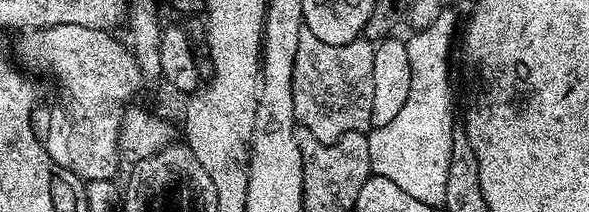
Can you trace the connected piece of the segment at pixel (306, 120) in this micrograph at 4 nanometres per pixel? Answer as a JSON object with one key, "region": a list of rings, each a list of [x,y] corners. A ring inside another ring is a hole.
{"region":[[[305,28],[298,33],[292,71],[294,116],[297,124],[320,139],[322,145],[330,145],[344,135],[371,128],[373,58],[374,45],[365,39],[333,45],[320,43],[320,39]]]}

